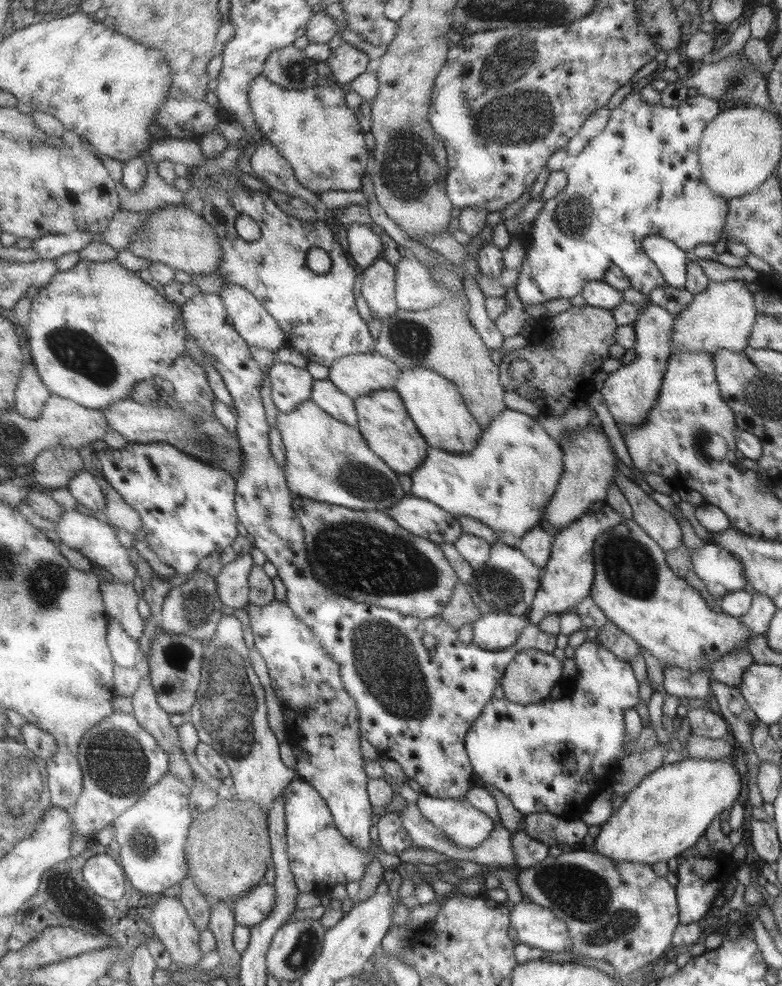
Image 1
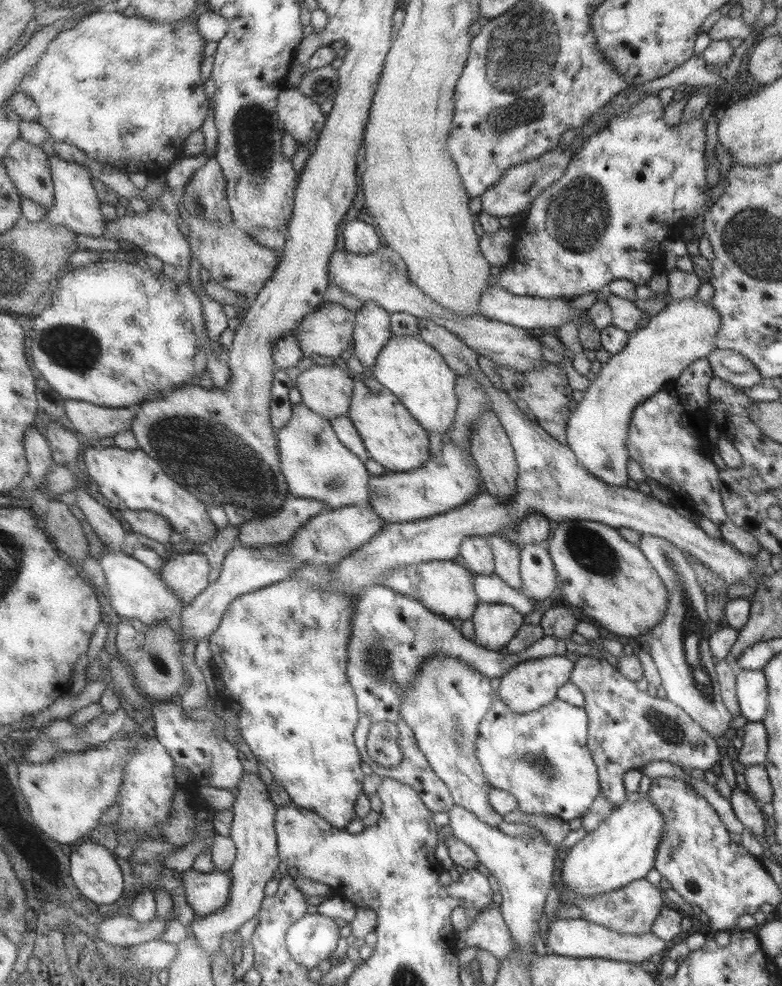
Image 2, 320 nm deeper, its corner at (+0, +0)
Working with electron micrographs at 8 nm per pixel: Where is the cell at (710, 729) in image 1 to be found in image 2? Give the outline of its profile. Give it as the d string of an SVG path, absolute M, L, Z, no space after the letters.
M579 656L572 668L571 681L579 688L584 698L582 709L587 715L588 732L586 745L596 766L600 792L614 807L626 800L621 778L627 770L641 768L653 760L666 760L678 766L684 774L689 775L689 770L693 768L710 771L711 767L720 760L720 749L716 739L693 722L688 714L667 699L651 696L647 691L638 690L632 680L625 678L603 658Z

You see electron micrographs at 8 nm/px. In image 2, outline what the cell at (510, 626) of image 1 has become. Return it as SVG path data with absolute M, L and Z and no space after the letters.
M479 602L470 618L474 626L473 641L483 648L498 651L524 624L524 617L507 604Z

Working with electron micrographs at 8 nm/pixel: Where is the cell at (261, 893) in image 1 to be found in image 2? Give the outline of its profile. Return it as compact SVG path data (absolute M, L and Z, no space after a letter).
M193 869L180 873L185 899L196 916L211 914L229 900L230 874L214 870L201 873Z

